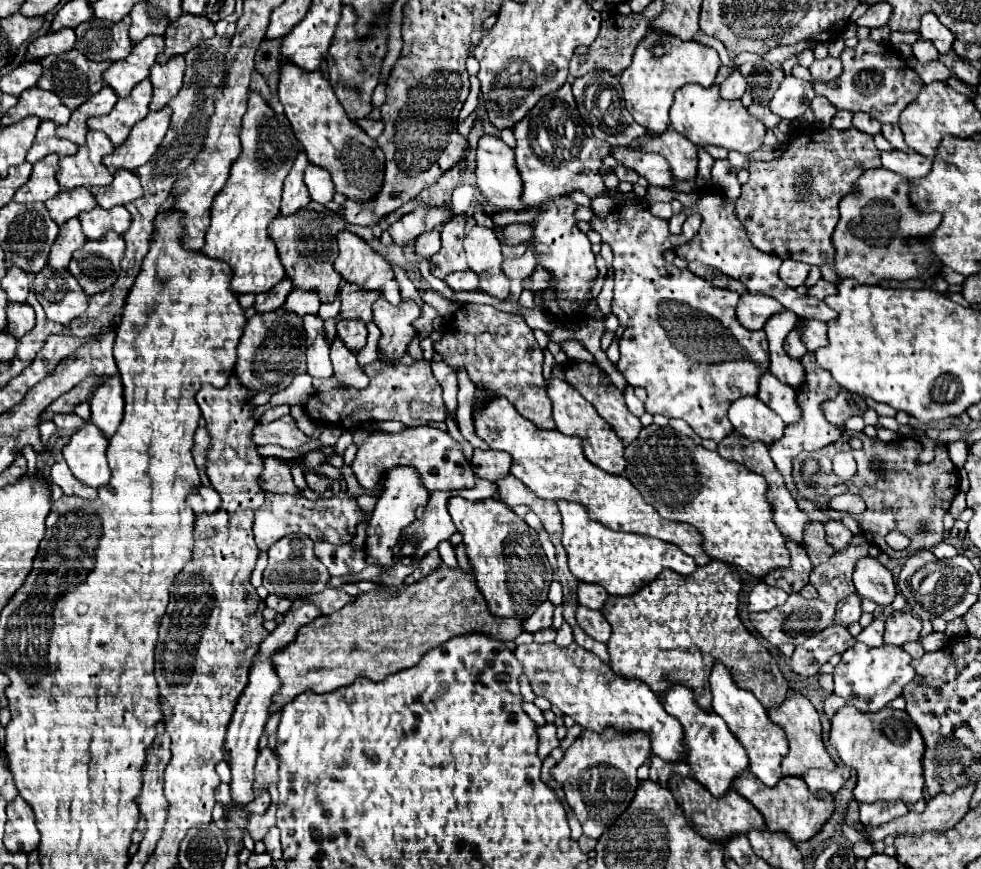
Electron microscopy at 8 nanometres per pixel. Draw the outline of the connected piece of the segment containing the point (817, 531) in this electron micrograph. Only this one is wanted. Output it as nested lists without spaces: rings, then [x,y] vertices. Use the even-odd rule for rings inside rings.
[[[810,522],[810,524],[808,524],[804,542],[806,542],[806,554],[808,554],[808,558],[812,560],[814,566],[826,562],[826,560],[834,554],[832,546],[826,542],[824,526],[822,526],[820,522]]]

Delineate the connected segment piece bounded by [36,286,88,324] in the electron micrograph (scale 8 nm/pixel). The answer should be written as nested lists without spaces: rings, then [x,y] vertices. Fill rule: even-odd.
[[[74,286],[72,290],[68,290],[66,296],[60,302],[46,300],[46,296],[42,292],[36,294],[36,298],[42,304],[46,316],[50,320],[54,320],[54,322],[60,322],[60,324],[68,324],[70,320],[78,318],[86,310],[86,306],[88,306],[86,294],[84,294],[84,290],[80,290],[80,286]]]

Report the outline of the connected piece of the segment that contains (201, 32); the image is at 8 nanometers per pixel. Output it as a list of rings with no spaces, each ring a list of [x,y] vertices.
[[[180,14],[176,22],[170,22],[164,40],[166,48],[160,54],[158,62],[168,62],[172,56],[186,54],[188,50],[196,48],[202,40],[214,36],[214,24],[208,18],[192,18],[192,14]]]

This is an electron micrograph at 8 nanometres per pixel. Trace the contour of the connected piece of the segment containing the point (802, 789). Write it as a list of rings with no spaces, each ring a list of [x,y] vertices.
[[[746,772],[744,776],[734,780],[732,788],[738,794],[742,794],[764,816],[766,828],[770,832],[782,832],[788,838],[792,838],[792,842],[796,842],[796,844],[808,842],[810,838],[814,838],[834,812],[834,796],[828,792],[810,794],[810,790],[802,778],[782,778],[778,782],[778,786],[768,788],[754,774]]]

